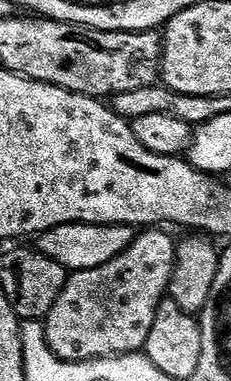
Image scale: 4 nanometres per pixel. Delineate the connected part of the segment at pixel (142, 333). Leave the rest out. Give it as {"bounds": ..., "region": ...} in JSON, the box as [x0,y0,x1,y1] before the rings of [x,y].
{"bounds":[45,229,177,363],"region":[[[145,229],[134,238],[126,251],[119,253],[107,265],[95,269],[75,271],[68,276],[65,287],[49,315],[45,316],[45,340],[59,357],[68,363],[86,363],[92,359],[111,359],[114,355],[135,355],[144,352],[147,333],[155,325],[155,313],[166,298],[173,276],[173,262],[177,260],[177,243],[165,229]]]}

